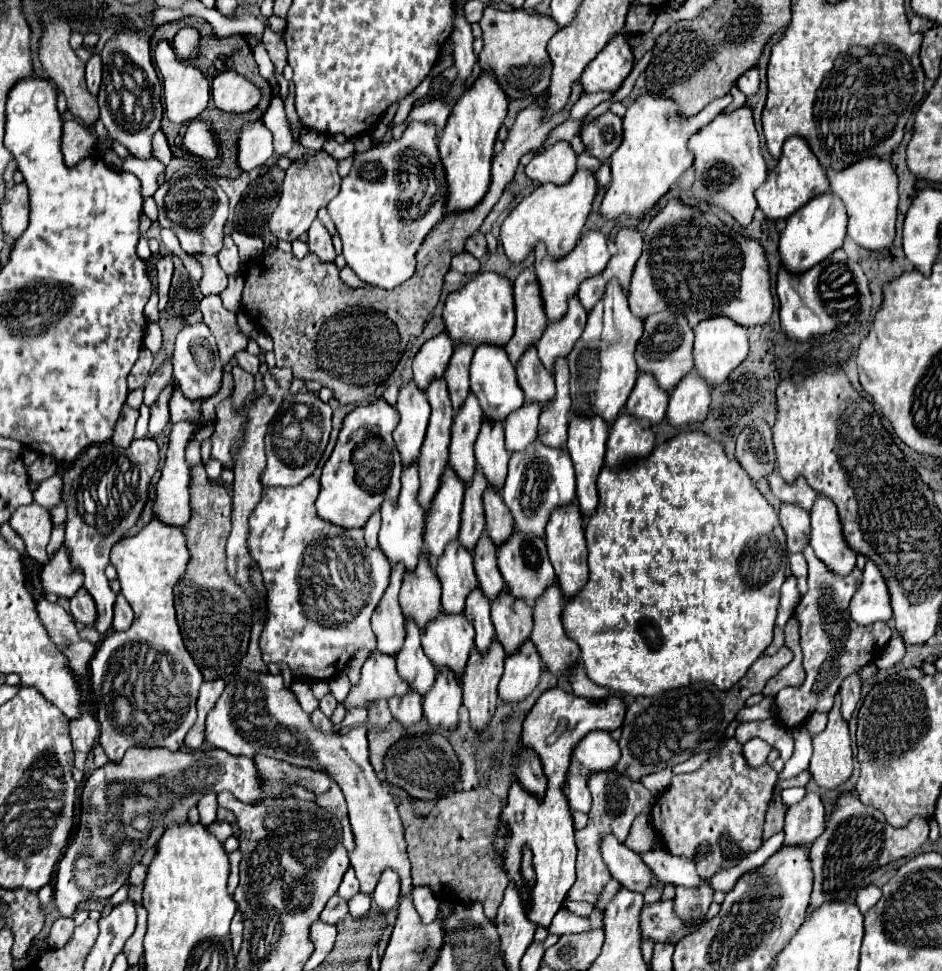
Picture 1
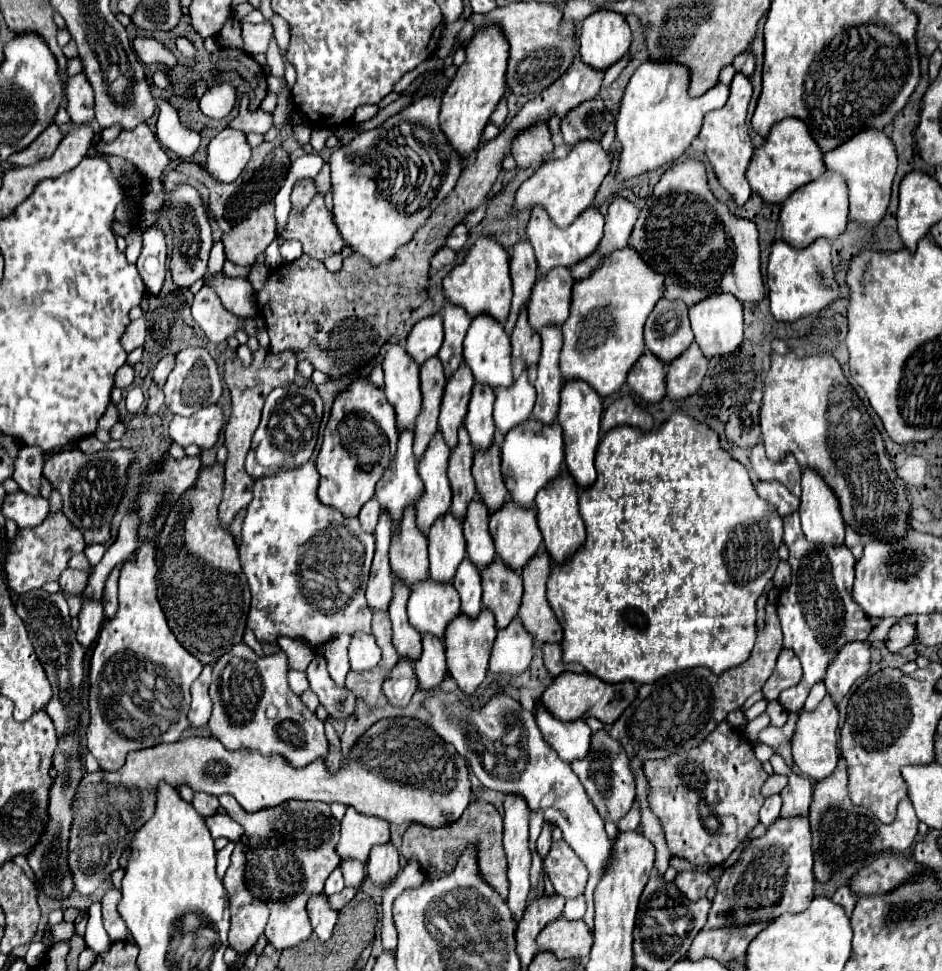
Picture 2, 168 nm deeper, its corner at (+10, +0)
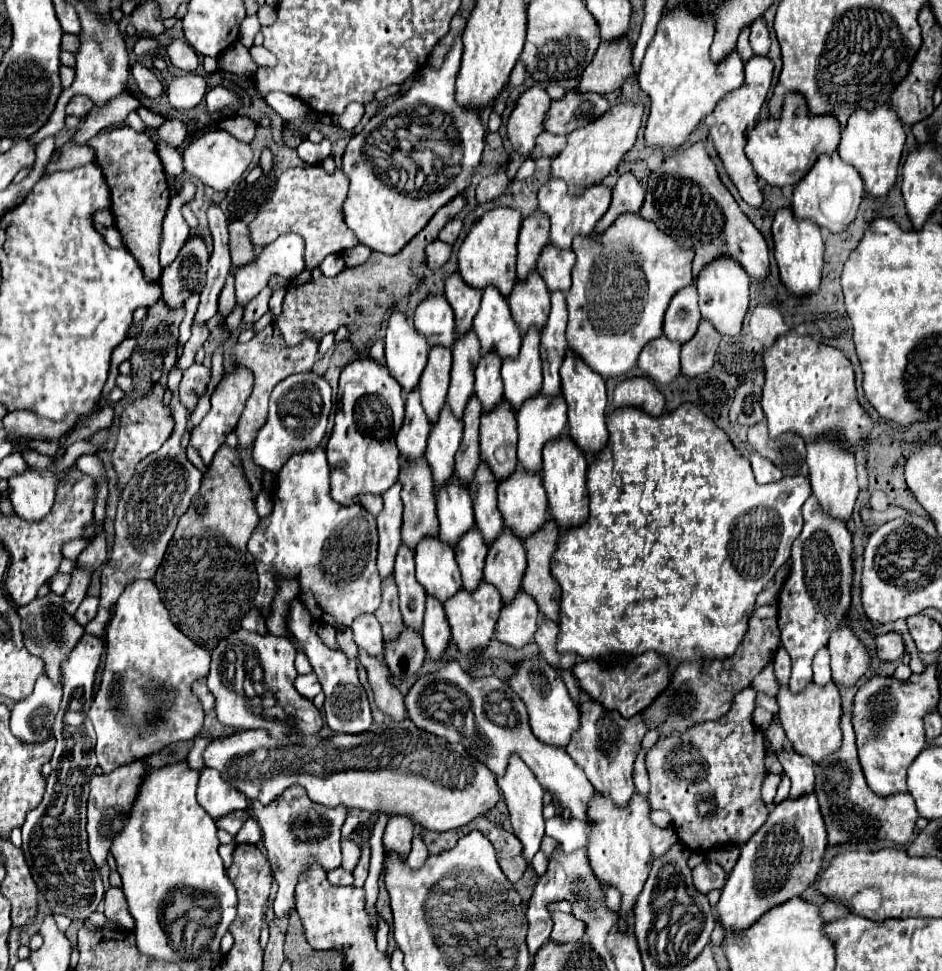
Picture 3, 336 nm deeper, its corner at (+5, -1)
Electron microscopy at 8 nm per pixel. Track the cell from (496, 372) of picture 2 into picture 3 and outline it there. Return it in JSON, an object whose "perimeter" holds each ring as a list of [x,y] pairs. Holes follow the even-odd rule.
{"perimeter":[[[485,289],[481,309],[475,315],[473,331],[479,337],[481,353],[495,353],[501,361],[515,359],[521,349],[521,333],[511,321],[507,301],[497,289]]]}

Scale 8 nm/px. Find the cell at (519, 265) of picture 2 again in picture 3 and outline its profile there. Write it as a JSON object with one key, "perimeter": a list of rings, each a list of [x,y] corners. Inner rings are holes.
{"perimeter":[[[539,209],[531,217],[523,219],[521,231],[519,231],[519,245],[517,245],[517,253],[519,253],[517,255],[517,281],[519,283],[523,283],[527,275],[535,271],[537,259],[543,247],[547,245],[547,237],[549,237],[547,217],[543,217]]]}

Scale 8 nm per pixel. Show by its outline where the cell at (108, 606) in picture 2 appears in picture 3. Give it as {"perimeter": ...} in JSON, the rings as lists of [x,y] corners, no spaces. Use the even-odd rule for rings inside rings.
{"perimeter":[[[179,417],[173,435],[163,443],[163,447],[155,453],[149,453],[135,469],[135,475],[123,489],[119,499],[117,517],[115,517],[115,545],[107,565],[103,565],[101,575],[101,607],[115,607],[127,583],[147,577],[151,579],[157,571],[157,565],[163,561],[167,543],[179,517],[187,511],[191,497],[199,491],[201,471],[187,459],[181,449],[181,431],[183,419]],[[181,421],[181,423],[179,423]]]}

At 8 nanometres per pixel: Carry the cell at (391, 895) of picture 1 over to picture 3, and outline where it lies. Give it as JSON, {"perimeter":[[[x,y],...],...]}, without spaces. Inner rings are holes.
{"perimeter":[[[393,817],[387,821],[383,845],[385,853],[399,853],[399,857],[407,857],[411,851],[411,839],[413,839],[415,823],[407,817]]]}

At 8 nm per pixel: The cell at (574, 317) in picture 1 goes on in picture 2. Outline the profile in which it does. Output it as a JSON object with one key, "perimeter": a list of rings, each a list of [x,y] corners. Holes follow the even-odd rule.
{"perimeter":[[[552,268],[546,276],[540,276],[532,288],[528,300],[528,318],[536,332],[548,324],[562,326],[570,316],[570,280],[568,268]]]}

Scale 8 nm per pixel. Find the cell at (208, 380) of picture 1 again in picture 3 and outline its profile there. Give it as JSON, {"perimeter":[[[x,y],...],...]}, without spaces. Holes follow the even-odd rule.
{"perimeter":[[[193,363],[185,373],[179,383],[179,397],[183,407],[193,413],[201,395],[207,391],[207,385],[211,381],[211,369],[205,367],[203,363]]]}

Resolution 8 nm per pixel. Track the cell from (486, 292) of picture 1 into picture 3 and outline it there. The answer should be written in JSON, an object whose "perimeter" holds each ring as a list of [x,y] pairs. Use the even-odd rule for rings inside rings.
{"perimeter":[[[495,209],[481,217],[471,231],[467,233],[461,249],[459,249],[459,275],[467,285],[473,289],[487,289],[489,285],[499,289],[505,299],[509,299],[517,275],[515,275],[515,261],[517,261],[517,233],[521,227],[521,217],[513,209]]]}

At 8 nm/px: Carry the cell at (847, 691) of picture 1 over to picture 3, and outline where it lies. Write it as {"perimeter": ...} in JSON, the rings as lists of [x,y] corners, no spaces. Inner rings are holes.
{"perimeter":[[[841,629],[829,641],[833,681],[843,687],[853,687],[871,667],[871,653],[859,637],[849,629]]]}

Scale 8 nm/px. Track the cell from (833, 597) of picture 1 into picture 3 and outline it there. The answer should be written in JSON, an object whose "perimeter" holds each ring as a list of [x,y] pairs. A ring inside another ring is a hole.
{"perimeter":[[[809,497],[803,505],[803,531],[791,549],[791,575],[779,593],[779,629],[781,643],[791,655],[793,673],[789,689],[799,693],[813,683],[813,657],[829,645],[829,637],[839,627],[851,629],[851,595],[853,595],[853,547],[851,533],[843,521],[827,521],[819,513],[819,503]]]}

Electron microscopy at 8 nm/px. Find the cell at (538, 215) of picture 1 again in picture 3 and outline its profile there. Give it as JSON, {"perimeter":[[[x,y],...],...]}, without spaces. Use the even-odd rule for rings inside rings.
{"perimeter":[[[619,103],[613,105],[609,113],[599,117],[599,121],[593,121],[583,129],[575,129],[575,133],[567,135],[565,149],[551,161],[549,177],[565,181],[571,197],[581,195],[591,185],[603,183],[603,179],[619,167],[623,155],[633,147],[637,131],[641,127],[641,117],[643,117],[643,105]]]}

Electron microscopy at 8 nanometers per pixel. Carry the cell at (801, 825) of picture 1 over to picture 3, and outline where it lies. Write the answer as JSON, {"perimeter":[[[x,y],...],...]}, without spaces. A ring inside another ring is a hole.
{"perimeter":[[[791,751],[789,757],[779,757],[779,763],[783,765],[783,773],[791,779],[791,799],[799,799],[807,793],[813,793],[815,771],[811,761]]]}

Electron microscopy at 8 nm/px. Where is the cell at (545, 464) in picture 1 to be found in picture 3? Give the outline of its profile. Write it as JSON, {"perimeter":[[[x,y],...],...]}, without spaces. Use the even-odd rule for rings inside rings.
{"perimeter":[[[531,397],[531,401],[525,401],[523,407],[517,413],[517,431],[519,431],[519,443],[517,443],[517,461],[519,467],[527,473],[539,473],[543,459],[543,447],[549,441],[559,439],[567,429],[567,405],[563,405],[563,397],[555,397],[555,401],[547,401],[547,397]]]}

